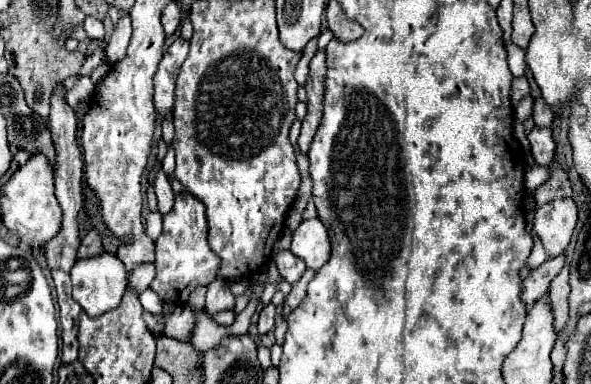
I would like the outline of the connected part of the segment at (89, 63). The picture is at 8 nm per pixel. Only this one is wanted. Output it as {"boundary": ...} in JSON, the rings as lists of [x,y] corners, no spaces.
{"boundary":[[[99,48],[99,50],[95,50],[91,56],[87,56],[87,60],[85,60],[83,68],[81,68],[81,76],[91,74],[91,70],[97,68],[97,66],[103,62],[103,58],[105,58],[105,50],[103,50],[103,48]]]}

